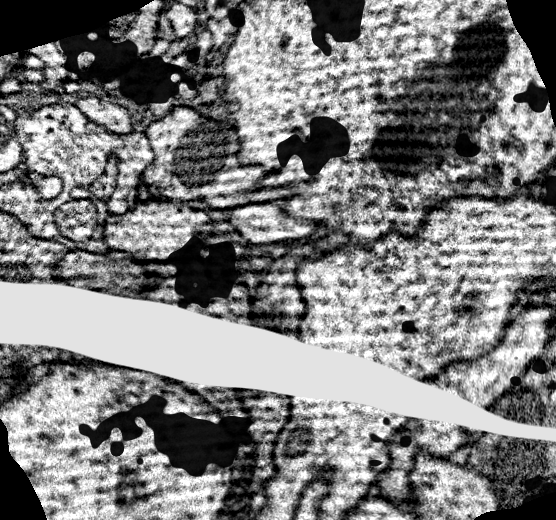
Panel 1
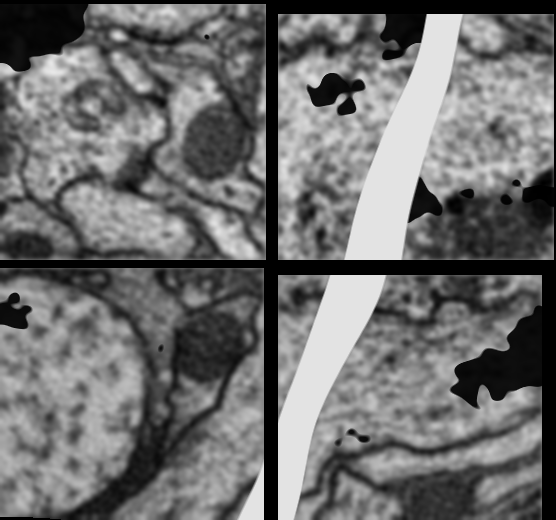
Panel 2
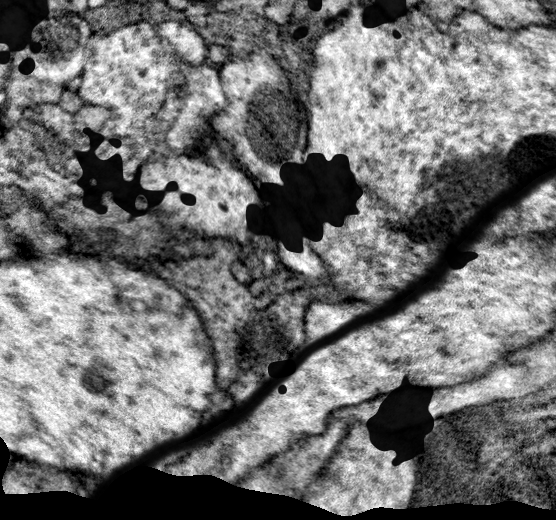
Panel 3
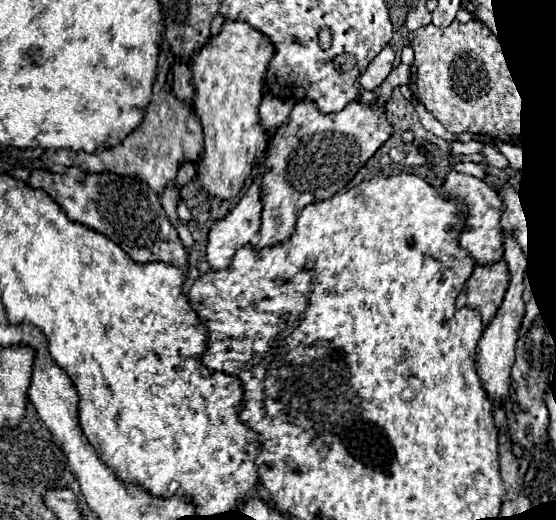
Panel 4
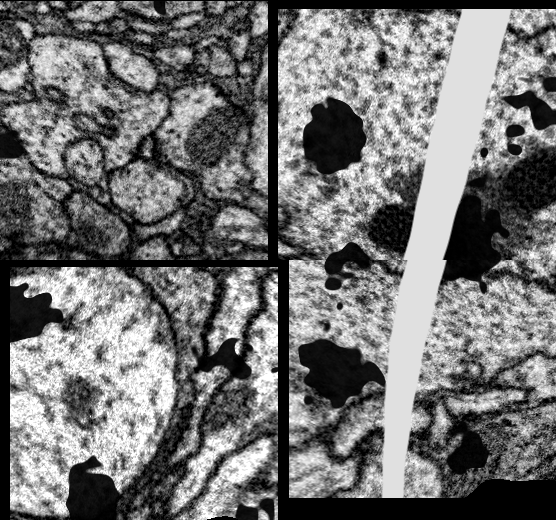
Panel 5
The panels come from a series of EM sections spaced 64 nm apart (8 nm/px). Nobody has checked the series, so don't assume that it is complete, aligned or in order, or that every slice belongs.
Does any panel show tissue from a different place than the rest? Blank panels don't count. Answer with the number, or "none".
none

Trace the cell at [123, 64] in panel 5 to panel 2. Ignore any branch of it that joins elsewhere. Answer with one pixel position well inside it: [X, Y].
[130, 68]

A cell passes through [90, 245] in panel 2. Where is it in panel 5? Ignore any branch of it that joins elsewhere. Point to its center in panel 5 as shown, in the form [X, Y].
[153, 192]

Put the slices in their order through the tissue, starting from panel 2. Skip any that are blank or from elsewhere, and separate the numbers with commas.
2, 4, 3, 1, 5

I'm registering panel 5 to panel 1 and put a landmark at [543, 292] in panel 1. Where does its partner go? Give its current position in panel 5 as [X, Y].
[544, 372]

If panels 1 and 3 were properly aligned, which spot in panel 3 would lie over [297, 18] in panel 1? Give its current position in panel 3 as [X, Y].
[396, 47]

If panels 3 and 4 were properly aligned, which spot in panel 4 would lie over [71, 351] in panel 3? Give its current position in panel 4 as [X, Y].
[59, 28]

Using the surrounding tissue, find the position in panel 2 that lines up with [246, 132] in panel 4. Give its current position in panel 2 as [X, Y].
[154, 208]

